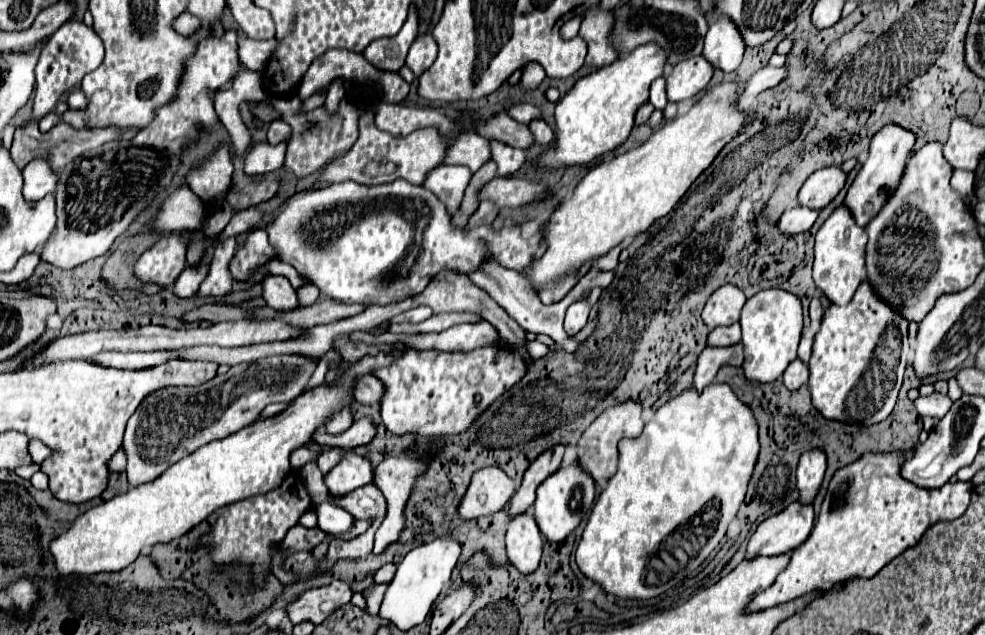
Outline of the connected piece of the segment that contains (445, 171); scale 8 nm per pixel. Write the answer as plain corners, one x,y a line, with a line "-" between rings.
437,166
427,174
423,188
431,190
445,206
447,212
453,216
463,200
463,192
471,180
471,170
467,166

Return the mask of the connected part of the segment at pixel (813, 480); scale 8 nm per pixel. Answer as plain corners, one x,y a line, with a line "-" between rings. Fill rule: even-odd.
813,448
801,454
797,466
797,488
801,490
799,502
813,502
819,486
823,482
823,474
827,468
827,456
823,448

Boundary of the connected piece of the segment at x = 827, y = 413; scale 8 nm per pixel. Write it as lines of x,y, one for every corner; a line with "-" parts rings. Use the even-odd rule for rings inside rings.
867,280
861,282
855,300
851,300
847,306
835,306
831,302
825,308
821,328
813,344
813,358
809,360
811,400
825,418
869,426
885,420
891,414
897,398
885,398
883,394
869,392
867,386
861,384
861,378
875,356
873,350
883,330
891,324
897,324
899,320
901,318
897,316
895,306
887,306
887,302
883,302
883,298
879,298
879,294
871,290
871,284

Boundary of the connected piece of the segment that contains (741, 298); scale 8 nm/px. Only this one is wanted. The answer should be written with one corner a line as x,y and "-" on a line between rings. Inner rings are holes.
723,284
719,290
715,290
705,308
703,308
703,322
713,330
715,326
729,326
733,322
739,322
743,304
745,304
745,294
741,288
735,284

